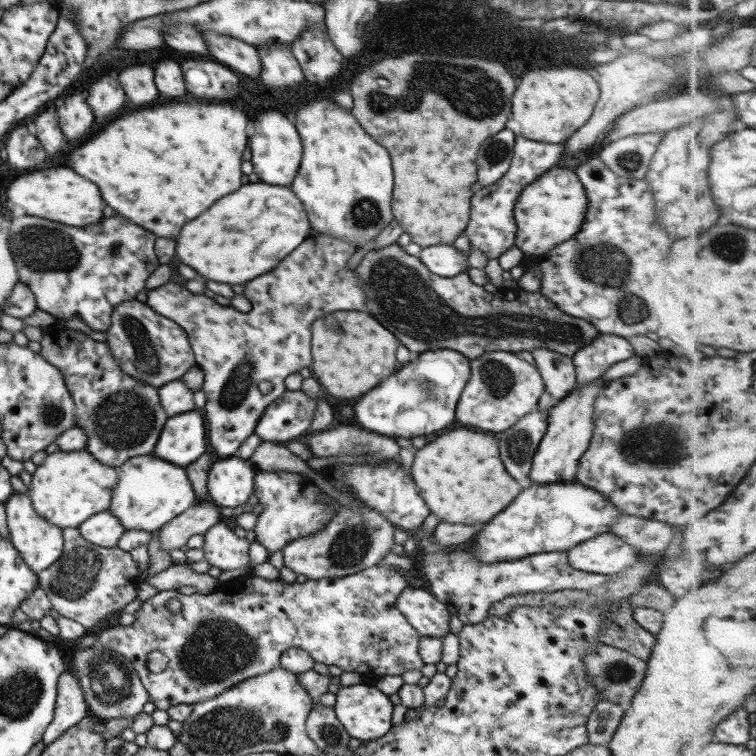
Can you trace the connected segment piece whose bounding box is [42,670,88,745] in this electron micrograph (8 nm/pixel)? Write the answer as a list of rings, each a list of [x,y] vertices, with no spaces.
[[[65,670],[57,679],[52,719],[42,734],[43,744],[53,742],[87,714],[88,708],[80,684],[71,671]]]

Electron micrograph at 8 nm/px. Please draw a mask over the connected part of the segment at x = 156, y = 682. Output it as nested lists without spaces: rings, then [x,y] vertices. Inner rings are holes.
[[[385,565],[371,566],[353,573],[352,575],[333,577],[332,579],[307,579],[303,583],[282,583],[278,578],[273,580],[265,580],[255,575],[246,574],[243,582],[235,582],[229,586],[229,590],[219,590],[211,593],[192,593],[189,595],[181,594],[176,590],[157,591],[146,601],[139,605],[137,610],[132,616],[134,621],[129,626],[117,625],[109,629],[104,629],[98,634],[96,644],[104,648],[108,648],[117,652],[120,656],[124,656],[131,661],[135,672],[138,674],[139,680],[143,688],[147,691],[148,701],[154,704],[155,708],[159,710],[167,710],[173,705],[194,705],[202,700],[213,698],[220,695],[222,692],[229,690],[232,686],[239,684],[242,680],[259,676],[264,672],[269,672],[274,668],[280,666],[279,657],[284,650],[288,648],[300,648],[307,652],[307,654],[314,660],[314,662],[321,662],[325,666],[338,666],[342,672],[353,672],[359,675],[365,673],[375,674],[378,677],[383,675],[387,676],[400,676],[406,670],[420,670],[422,665],[421,657],[418,653],[418,640],[420,634],[407,623],[407,620],[397,611],[396,596],[408,586],[408,576],[403,572],[389,569]],[[177,598],[181,603],[180,610],[177,614],[169,613],[165,609],[165,602]],[[149,652],[161,652],[163,656],[167,656],[167,664],[164,670],[160,673],[153,673],[147,668],[147,654]]]

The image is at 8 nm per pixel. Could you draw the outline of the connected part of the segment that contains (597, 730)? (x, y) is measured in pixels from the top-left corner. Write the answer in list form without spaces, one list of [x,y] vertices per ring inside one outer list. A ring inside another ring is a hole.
[[[608,700],[597,702],[588,714],[584,726],[587,743],[606,745],[620,723],[623,713],[618,704],[613,704]]]

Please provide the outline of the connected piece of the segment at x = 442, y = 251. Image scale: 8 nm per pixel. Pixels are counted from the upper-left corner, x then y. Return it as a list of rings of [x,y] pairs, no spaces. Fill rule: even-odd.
[[[435,244],[422,248],[418,259],[429,272],[443,278],[451,278],[466,270],[466,257],[452,244]]]

